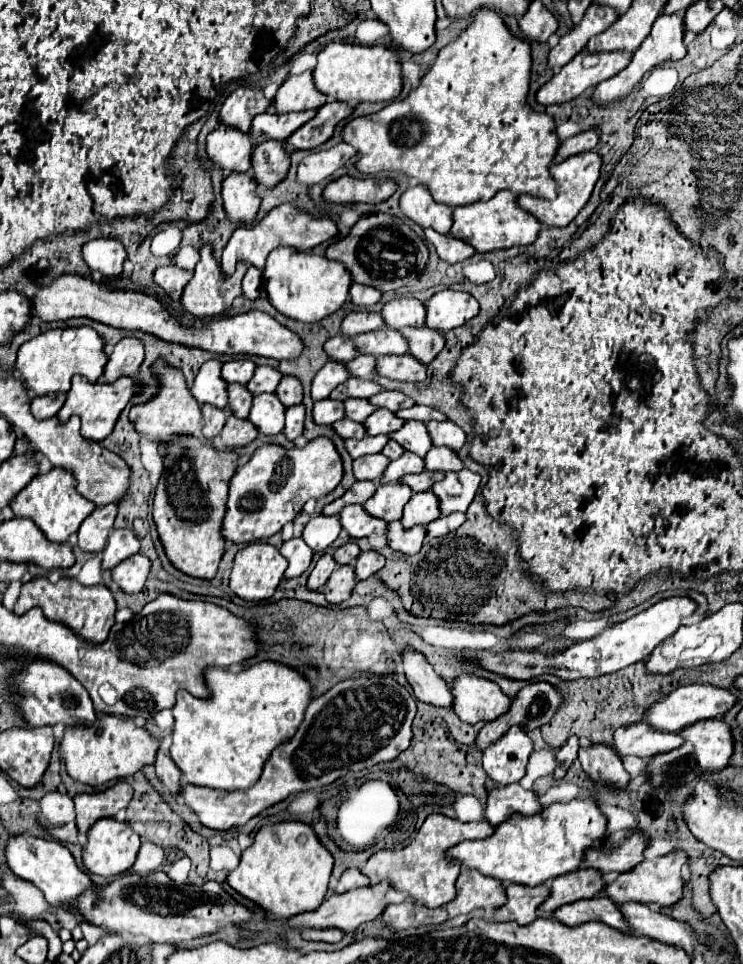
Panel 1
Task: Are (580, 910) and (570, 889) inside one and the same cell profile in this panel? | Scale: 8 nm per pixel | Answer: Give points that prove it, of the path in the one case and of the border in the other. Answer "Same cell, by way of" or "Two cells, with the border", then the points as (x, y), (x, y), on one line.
Two cells, with the border (550, 917), (552, 912), (555, 912), (563, 905), (580, 900), (596, 899), (603, 895)

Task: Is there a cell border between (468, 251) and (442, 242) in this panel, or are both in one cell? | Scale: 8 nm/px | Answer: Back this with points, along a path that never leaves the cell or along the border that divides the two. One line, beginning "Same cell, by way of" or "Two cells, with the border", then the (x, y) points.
Same cell, by way of (449, 254)

